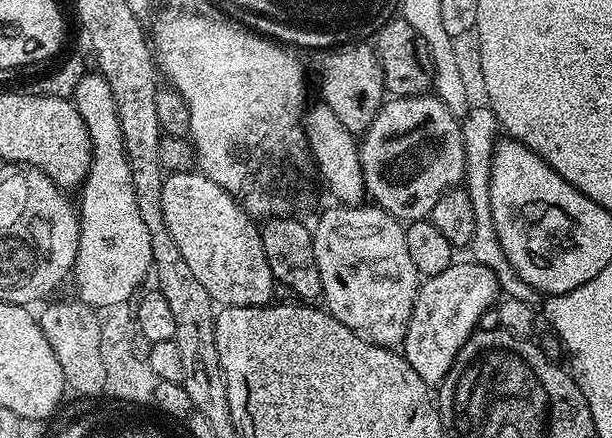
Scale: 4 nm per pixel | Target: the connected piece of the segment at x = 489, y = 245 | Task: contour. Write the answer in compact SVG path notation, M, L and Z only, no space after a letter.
M471 105L468 113L461 117L461 139L464 140L465 152L465 176L463 178L464 189L469 192L469 199L472 200L472 210L475 213L475 231L473 240L468 247L471 259L481 266L488 268L497 278L501 293L512 298L516 302L539 307L542 302L542 295L530 284L525 284L520 279L519 273L512 268L508 258L504 256L504 250L500 247L499 237L496 236L495 224L492 223L491 210L491 156L494 154L494 145L498 141L500 127L498 118L490 109L489 105Z

